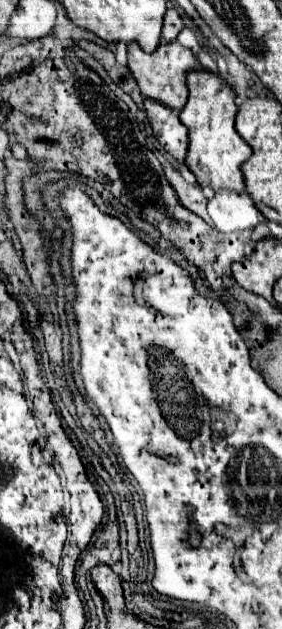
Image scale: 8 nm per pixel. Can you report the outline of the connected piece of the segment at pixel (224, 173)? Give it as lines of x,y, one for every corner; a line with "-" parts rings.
191,69
187,73
189,99
179,113
181,123
189,129
187,167
197,175
197,181
209,189
229,189
243,193
245,183
239,165
251,157
251,147
235,131
235,91
209,69

